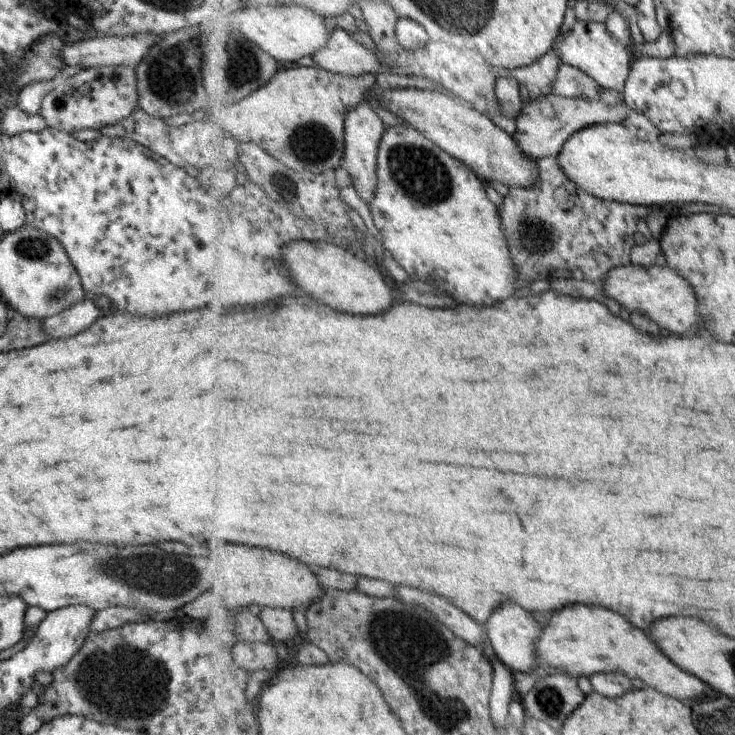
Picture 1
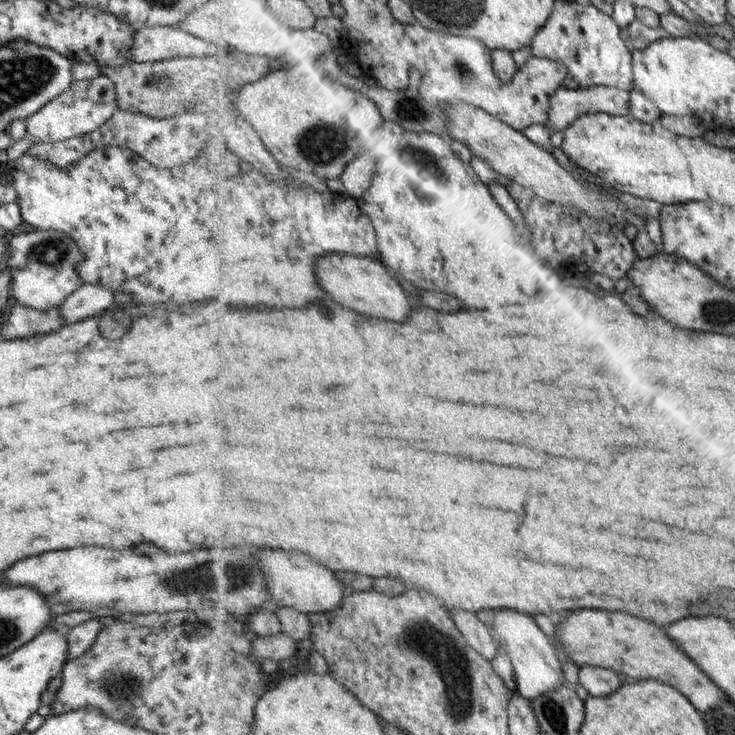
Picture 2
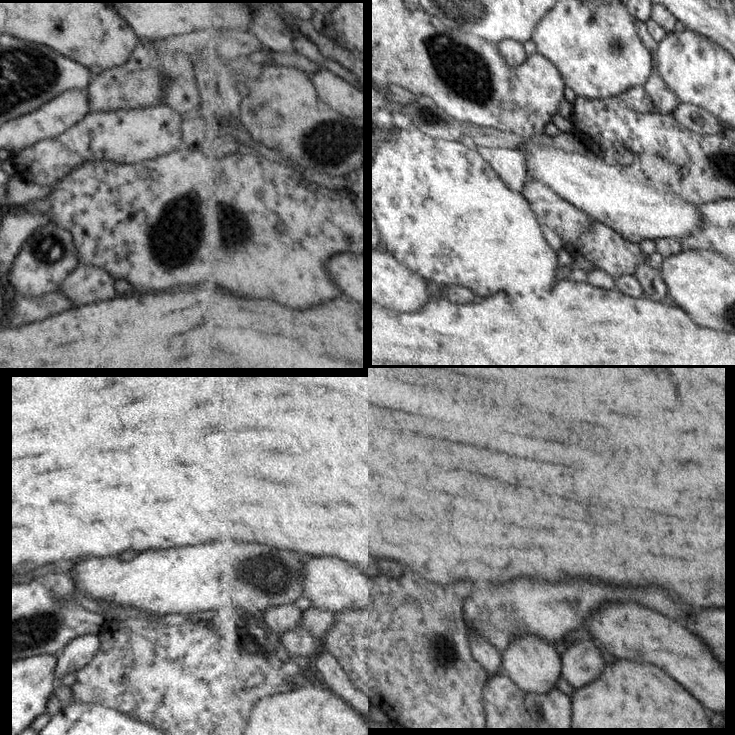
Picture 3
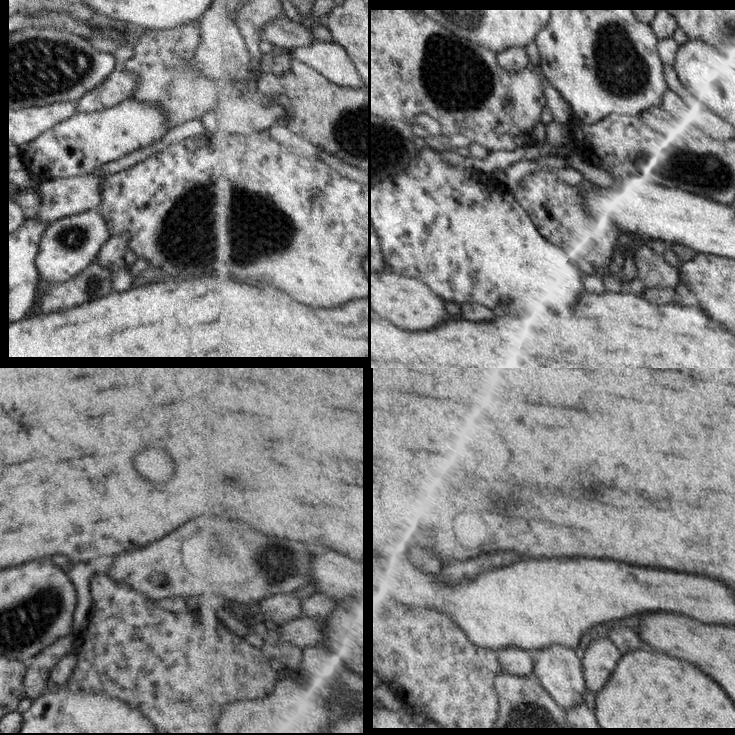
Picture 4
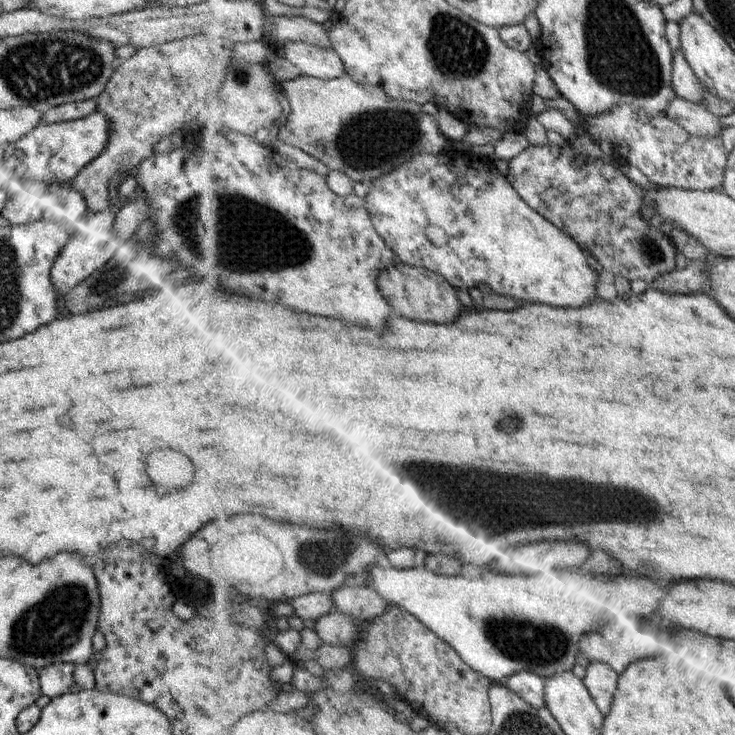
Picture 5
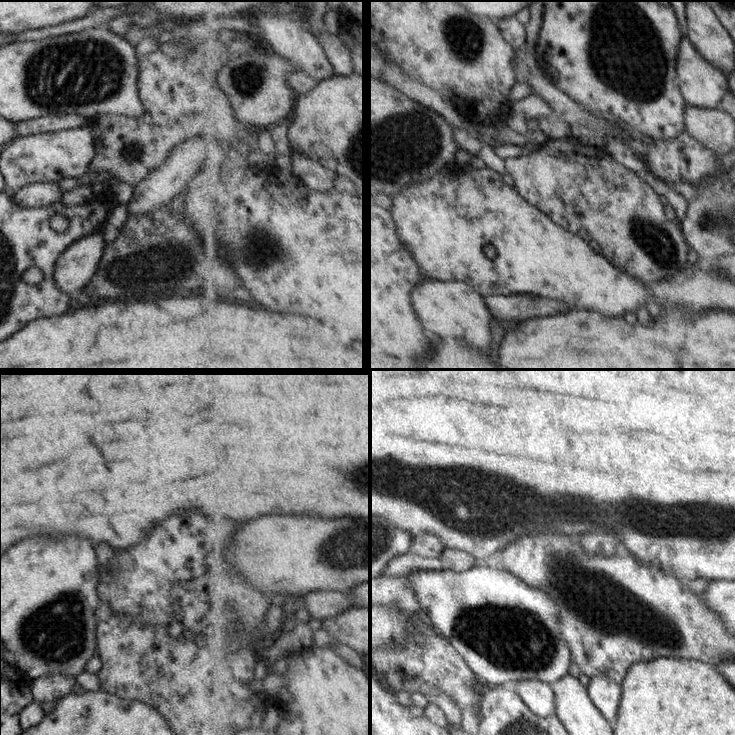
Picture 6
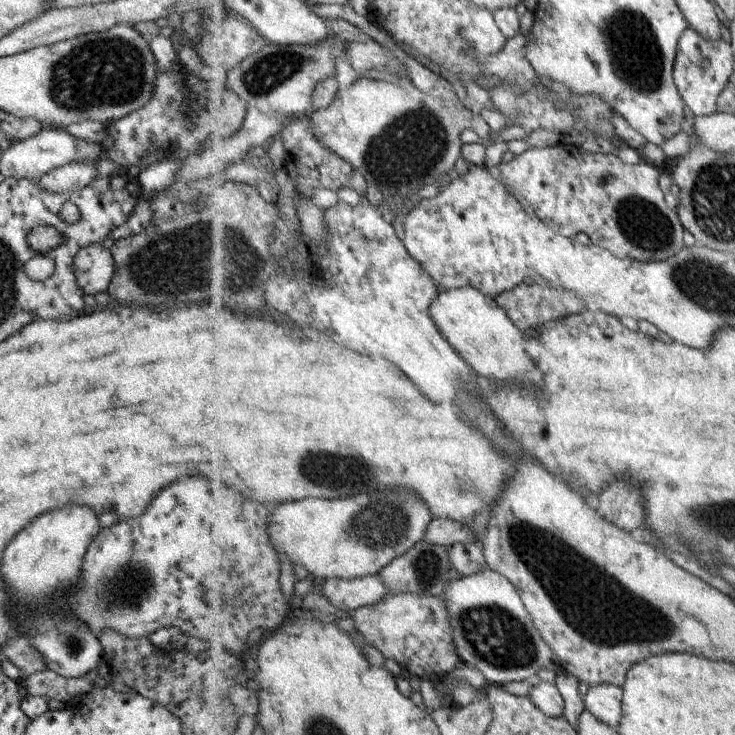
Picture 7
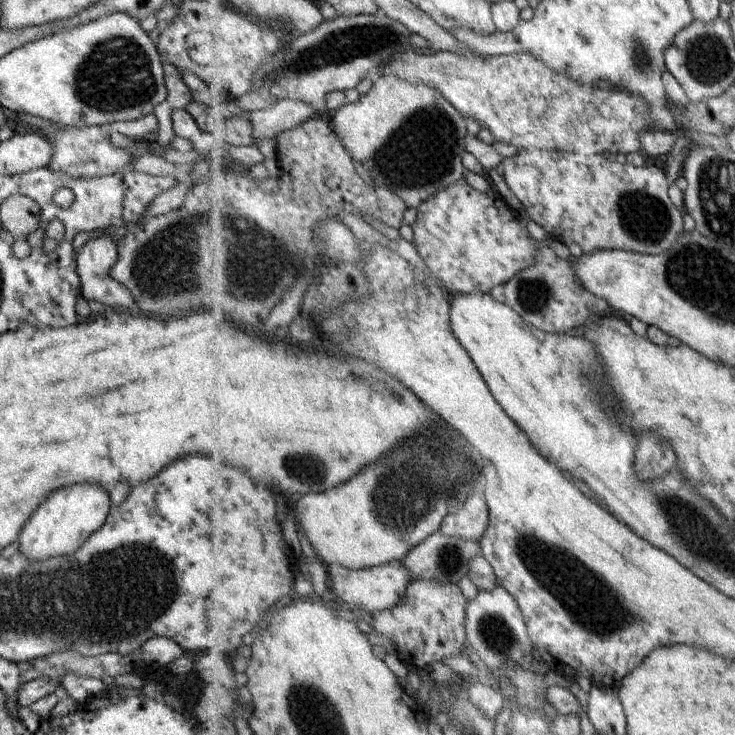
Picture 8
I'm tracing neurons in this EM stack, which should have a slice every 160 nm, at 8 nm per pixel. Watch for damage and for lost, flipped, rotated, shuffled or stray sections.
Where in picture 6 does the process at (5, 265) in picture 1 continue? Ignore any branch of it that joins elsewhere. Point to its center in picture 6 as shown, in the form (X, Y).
(73, 269)

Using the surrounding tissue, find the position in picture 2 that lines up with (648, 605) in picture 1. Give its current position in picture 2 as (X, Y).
(652, 609)

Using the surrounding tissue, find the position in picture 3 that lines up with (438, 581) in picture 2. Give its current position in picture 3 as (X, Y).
(424, 569)

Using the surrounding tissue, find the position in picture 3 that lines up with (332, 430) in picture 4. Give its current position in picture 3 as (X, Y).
(351, 437)

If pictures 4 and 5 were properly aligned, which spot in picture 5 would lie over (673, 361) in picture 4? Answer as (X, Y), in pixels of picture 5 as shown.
(661, 352)

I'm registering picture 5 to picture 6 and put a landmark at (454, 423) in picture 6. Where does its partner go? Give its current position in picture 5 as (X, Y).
(444, 416)

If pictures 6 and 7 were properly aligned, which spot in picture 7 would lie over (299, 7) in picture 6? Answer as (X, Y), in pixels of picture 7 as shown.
(305, 6)

